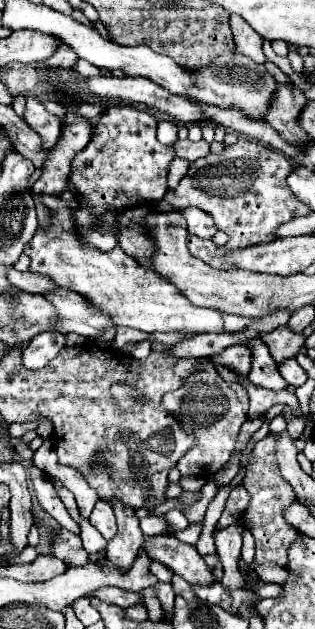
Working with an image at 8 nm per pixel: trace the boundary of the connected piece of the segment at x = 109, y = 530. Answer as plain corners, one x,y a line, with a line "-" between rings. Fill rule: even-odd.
96,502
92,514
90,514
90,524
104,536
104,538
112,538
116,534
116,520
114,520
114,510
112,504
108,502

